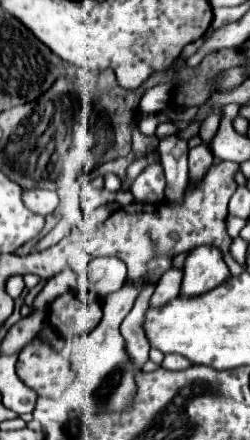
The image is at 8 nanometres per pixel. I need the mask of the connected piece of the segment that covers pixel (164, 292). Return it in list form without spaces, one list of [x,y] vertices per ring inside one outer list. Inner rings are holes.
[[[170,268],[160,278],[160,282],[158,282],[158,286],[156,286],[156,290],[154,290],[152,298],[150,298],[150,308],[160,308],[160,306],[168,304],[170,300],[174,300],[178,296],[178,292],[180,292],[180,280],[182,280],[182,272]]]

